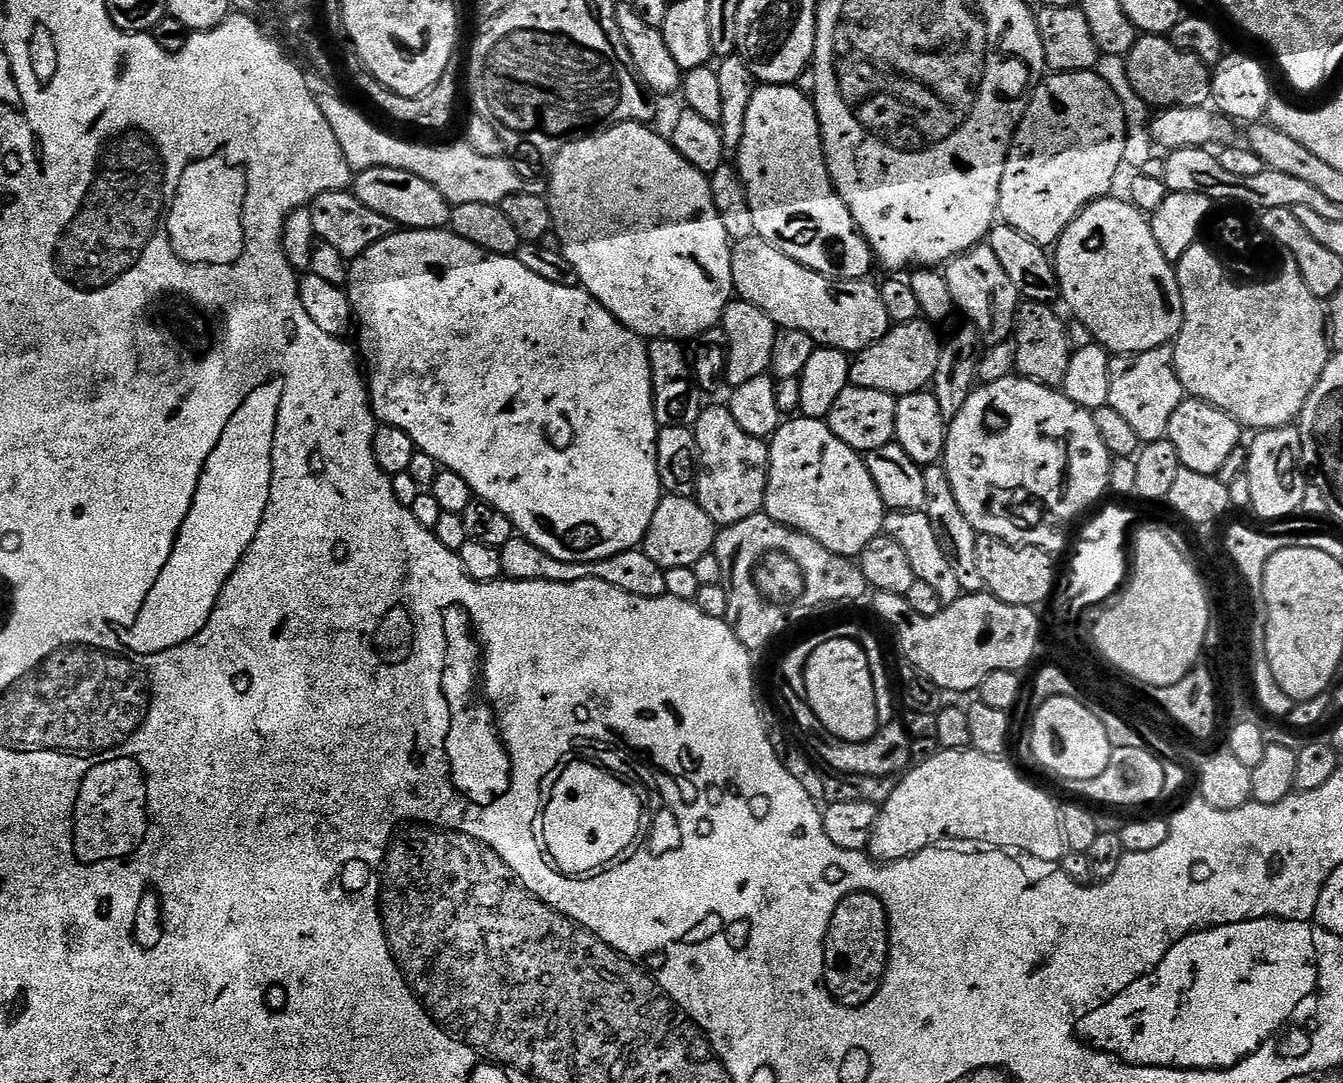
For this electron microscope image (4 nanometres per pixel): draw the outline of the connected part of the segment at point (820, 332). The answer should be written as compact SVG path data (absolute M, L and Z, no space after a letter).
M755 235L745 240L738 240L732 244L732 287L735 295L739 299L750 302L754 306L758 306L758 310L762 310L771 320L776 323L781 329L790 329L802 331L808 334L816 346L825 348L838 349L839 352L855 354L861 352L863 348L869 348L876 341L880 341L885 336L892 323L889 314L886 311L886 306L883 305L882 296L877 285L873 286L868 280L830 280L828 277L818 274L814 270L810 270L806 266L802 266L798 262L794 262L794 258L790 258L786 254L782 254L782 250L778 250L774 246L770 246L770 242L766 242L761 236Z

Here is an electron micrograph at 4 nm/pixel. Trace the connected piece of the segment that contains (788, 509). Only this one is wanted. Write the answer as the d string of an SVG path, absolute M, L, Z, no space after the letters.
M788 418L777 428L775 436L770 440L770 451L768 453L768 485L766 486L766 498L764 499L764 512L772 520L777 520L780 524L785 524L788 528L795 528L797 532L805 532L810 538L814 538L822 546L826 546L826 550L830 550L839 556L849 558L859 557L860 551L875 536L881 535L884 527L885 506L882 498L878 494L878 486L874 486L874 478L870 478L870 470L866 470L864 465L864 457L861 453L856 452L850 446L846 446L846 442L842 442L833 434L832 429L827 423L820 418Z

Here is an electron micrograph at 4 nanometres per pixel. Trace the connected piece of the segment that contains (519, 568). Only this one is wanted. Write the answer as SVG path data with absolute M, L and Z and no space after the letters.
M514 534L506 546L499 548L502 558L504 576L510 580L522 582L578 582L582 578L598 578L598 582L610 582L610 586L618 586L618 590L626 590L626 594L634 594L638 598L662 598L668 595L666 590L666 574L658 562L646 558L640 548L631 548L622 554L614 554L610 558L595 560L589 564L578 562L562 562L558 558L550 558L546 550L538 550L534 542L525 536Z

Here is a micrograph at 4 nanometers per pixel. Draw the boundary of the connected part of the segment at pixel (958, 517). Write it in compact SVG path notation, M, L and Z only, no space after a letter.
M943 463L923 465L922 487L926 489L926 502L923 512L930 518L930 526L934 526L934 535L938 537L938 546L942 546L942 554L950 558L950 566L954 566L954 575L958 577L961 593L985 591L982 574L978 574L978 550L976 549L977 533L974 526L962 514L962 506L958 506L958 498L954 498L954 486L950 486L950 478L946 474Z

